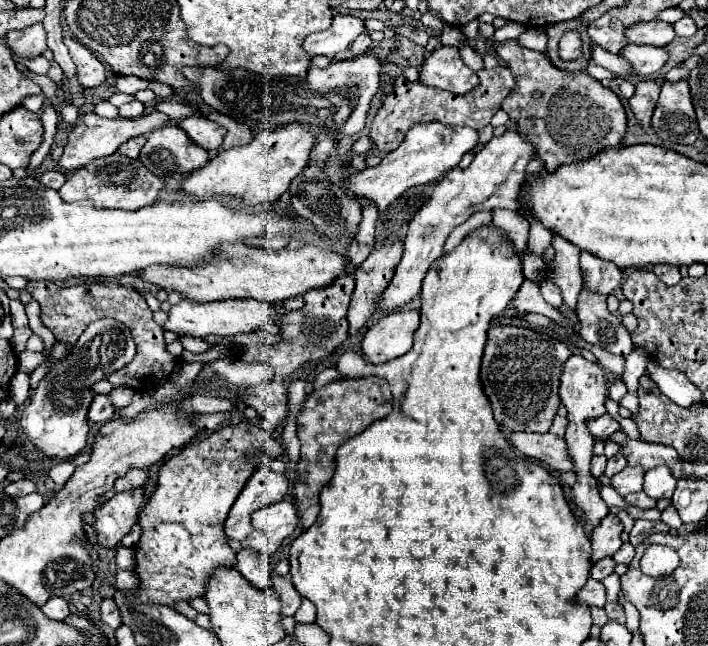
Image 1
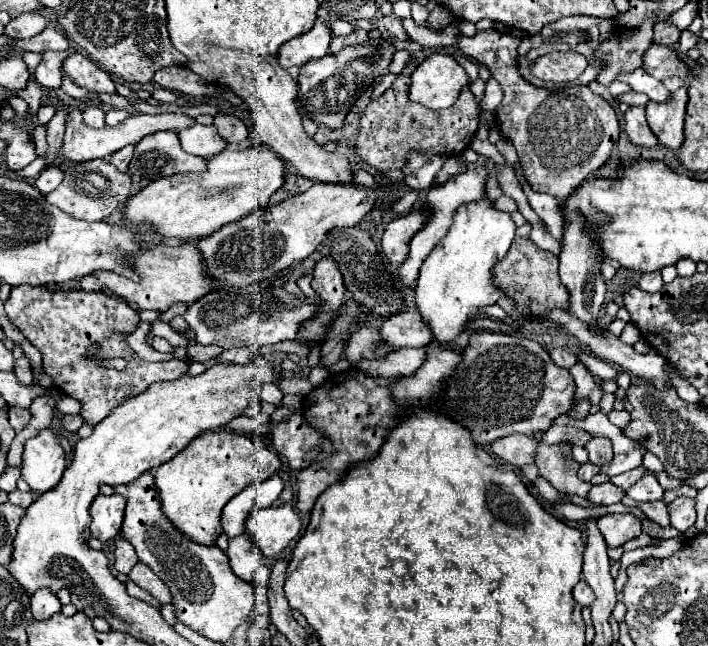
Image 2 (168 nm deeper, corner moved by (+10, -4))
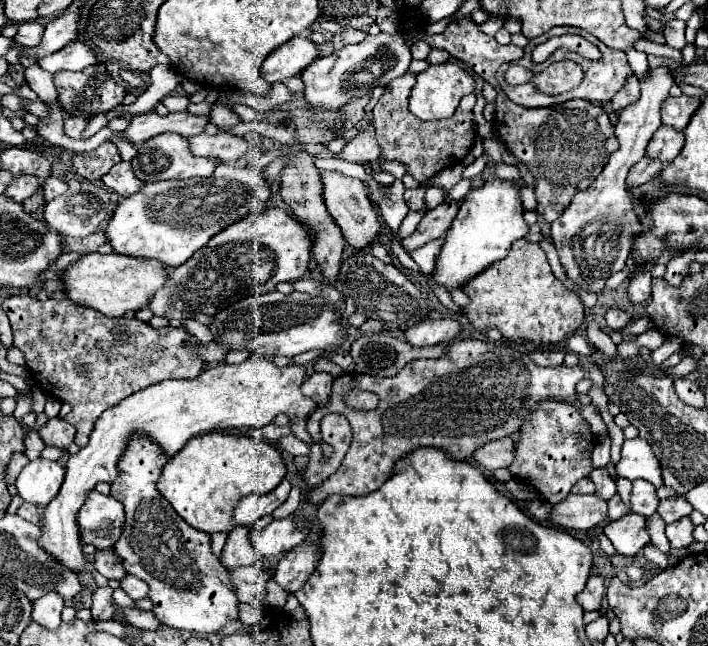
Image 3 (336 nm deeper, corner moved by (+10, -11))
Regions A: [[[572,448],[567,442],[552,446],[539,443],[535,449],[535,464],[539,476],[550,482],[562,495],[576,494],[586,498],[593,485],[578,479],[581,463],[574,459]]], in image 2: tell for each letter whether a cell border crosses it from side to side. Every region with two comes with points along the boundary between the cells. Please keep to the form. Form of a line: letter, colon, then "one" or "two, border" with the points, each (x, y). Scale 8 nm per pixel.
A: one

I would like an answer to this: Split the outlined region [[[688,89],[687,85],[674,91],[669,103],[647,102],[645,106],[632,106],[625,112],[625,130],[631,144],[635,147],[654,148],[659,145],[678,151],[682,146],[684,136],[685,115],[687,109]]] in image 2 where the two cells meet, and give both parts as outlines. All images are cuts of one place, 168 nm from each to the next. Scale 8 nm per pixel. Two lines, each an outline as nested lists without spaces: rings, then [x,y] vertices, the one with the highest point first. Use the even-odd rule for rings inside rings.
[[[687,85],[674,91],[669,103],[647,102],[645,116],[659,145],[678,151],[682,146],[684,136],[685,115],[687,109]]]
[[[632,106],[624,114],[625,130],[631,144],[635,147],[654,148],[659,146],[655,134],[648,126],[645,116],[645,106]]]

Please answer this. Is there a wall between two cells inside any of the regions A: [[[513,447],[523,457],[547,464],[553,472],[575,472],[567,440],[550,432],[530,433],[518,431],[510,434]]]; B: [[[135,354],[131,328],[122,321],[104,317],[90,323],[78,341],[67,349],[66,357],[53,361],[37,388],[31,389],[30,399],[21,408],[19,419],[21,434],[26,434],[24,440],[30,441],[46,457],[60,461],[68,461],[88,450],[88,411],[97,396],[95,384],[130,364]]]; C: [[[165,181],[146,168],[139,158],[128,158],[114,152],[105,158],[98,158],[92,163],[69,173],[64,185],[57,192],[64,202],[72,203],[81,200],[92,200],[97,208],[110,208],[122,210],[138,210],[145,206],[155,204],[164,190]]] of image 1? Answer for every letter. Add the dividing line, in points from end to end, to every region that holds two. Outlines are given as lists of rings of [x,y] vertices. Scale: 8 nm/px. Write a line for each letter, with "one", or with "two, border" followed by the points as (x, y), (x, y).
A: one
B: one
C: one

